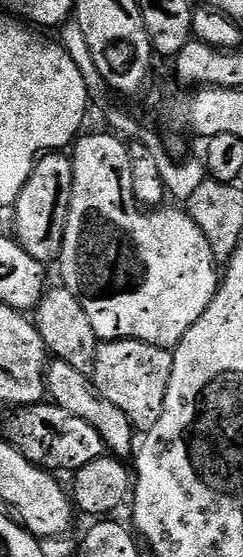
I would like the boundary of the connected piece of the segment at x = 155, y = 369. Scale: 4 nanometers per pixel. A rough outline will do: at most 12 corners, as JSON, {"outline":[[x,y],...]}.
{"outline":[[99,343],[94,388],[145,434],[168,398],[171,349]]}

